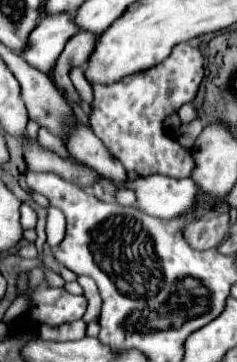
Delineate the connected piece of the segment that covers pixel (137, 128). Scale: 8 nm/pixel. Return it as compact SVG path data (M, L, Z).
M179 43L173 53L159 65L137 71L121 79L121 85L93 85L95 99L91 105L91 129L97 133L107 151L127 169L141 177L145 175L169 175L189 177L193 169L191 151L183 149L165 129L163 119L189 103L205 75L203 55L189 43Z

